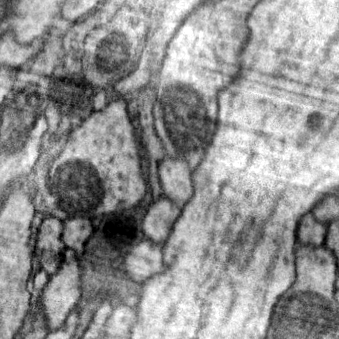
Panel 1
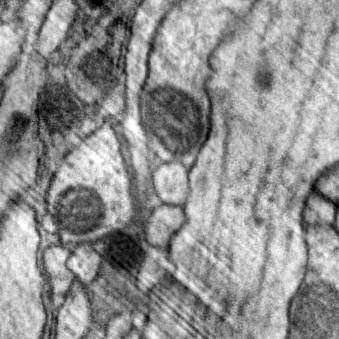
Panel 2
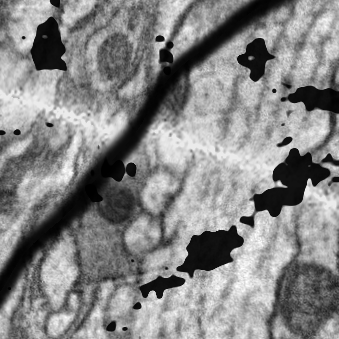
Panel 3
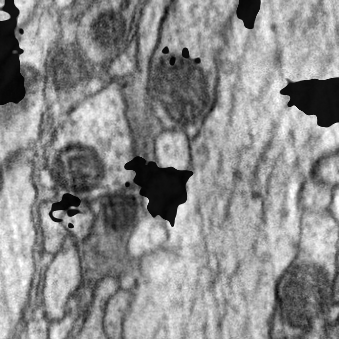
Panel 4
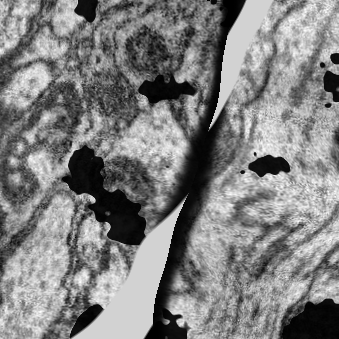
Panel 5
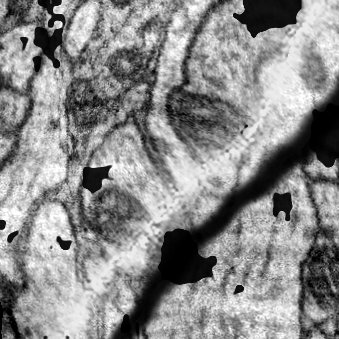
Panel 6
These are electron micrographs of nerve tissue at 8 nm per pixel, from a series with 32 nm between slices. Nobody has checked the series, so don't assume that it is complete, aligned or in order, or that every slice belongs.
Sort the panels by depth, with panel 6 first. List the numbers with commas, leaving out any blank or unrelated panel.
6, 2, 4, 3, 1, 5

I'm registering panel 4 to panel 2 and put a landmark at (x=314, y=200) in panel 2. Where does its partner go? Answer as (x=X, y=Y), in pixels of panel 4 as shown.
(x=313, y=180)

